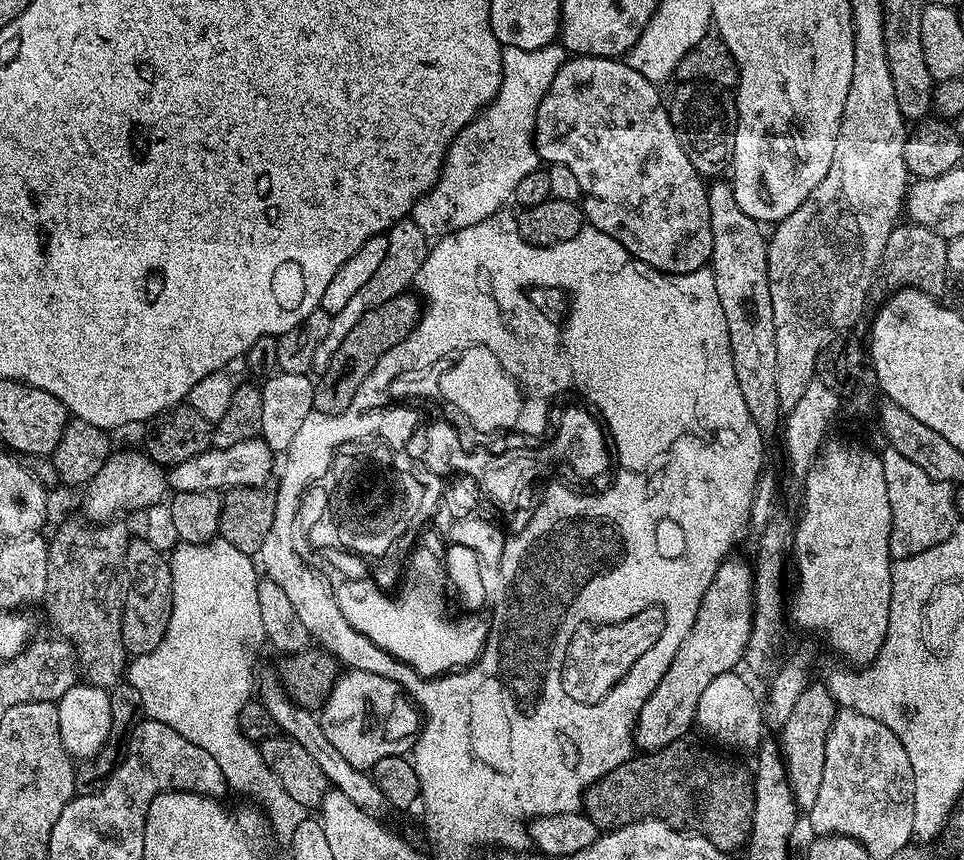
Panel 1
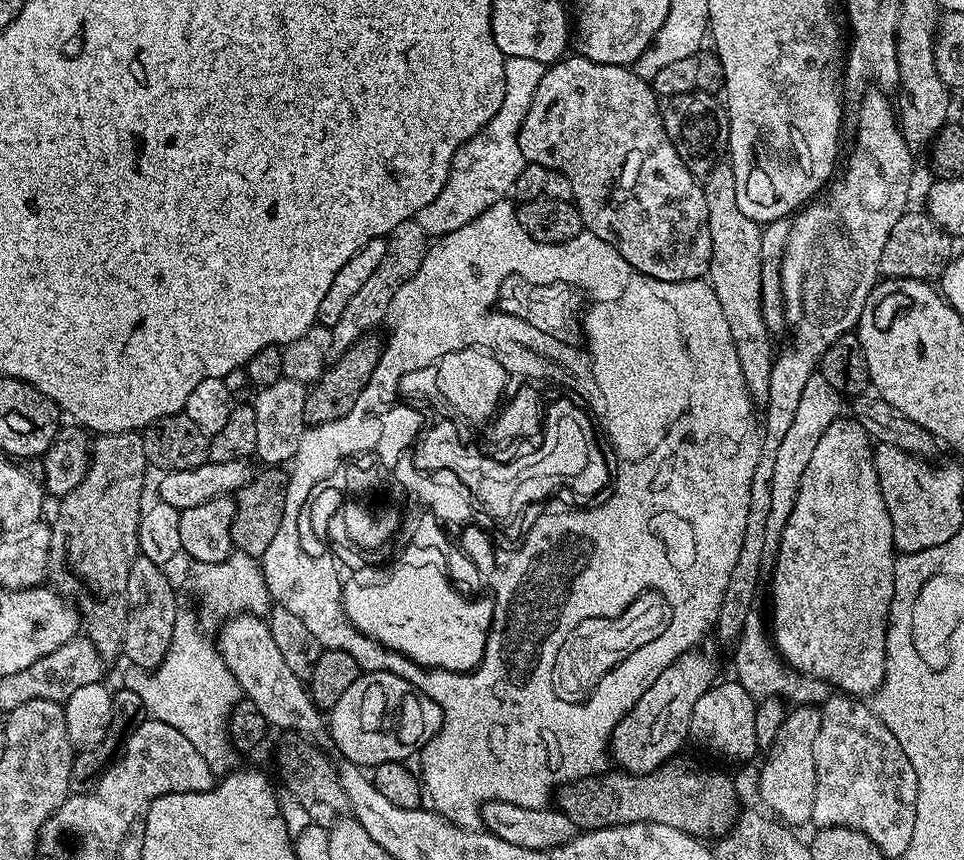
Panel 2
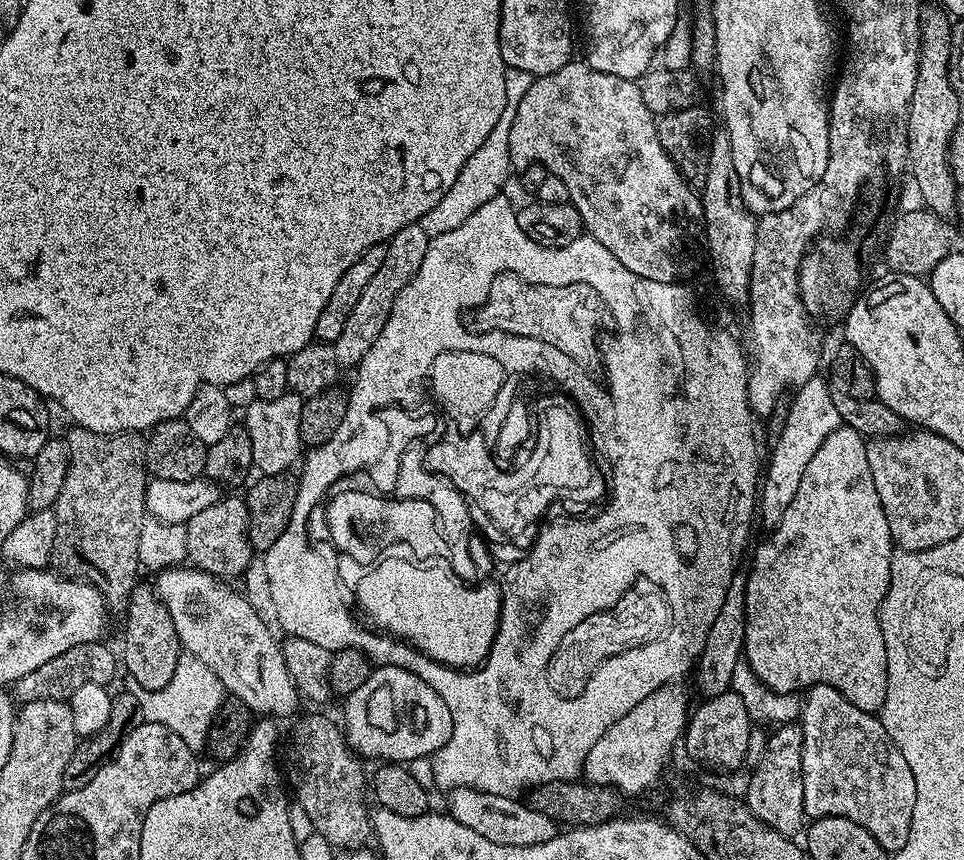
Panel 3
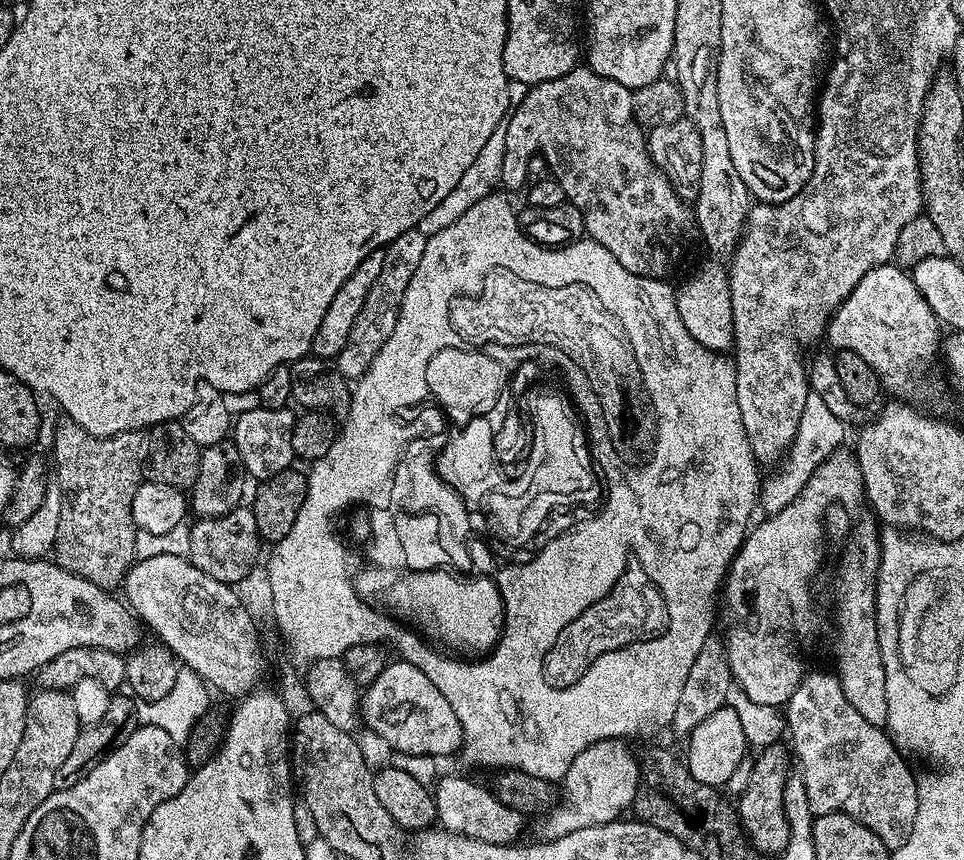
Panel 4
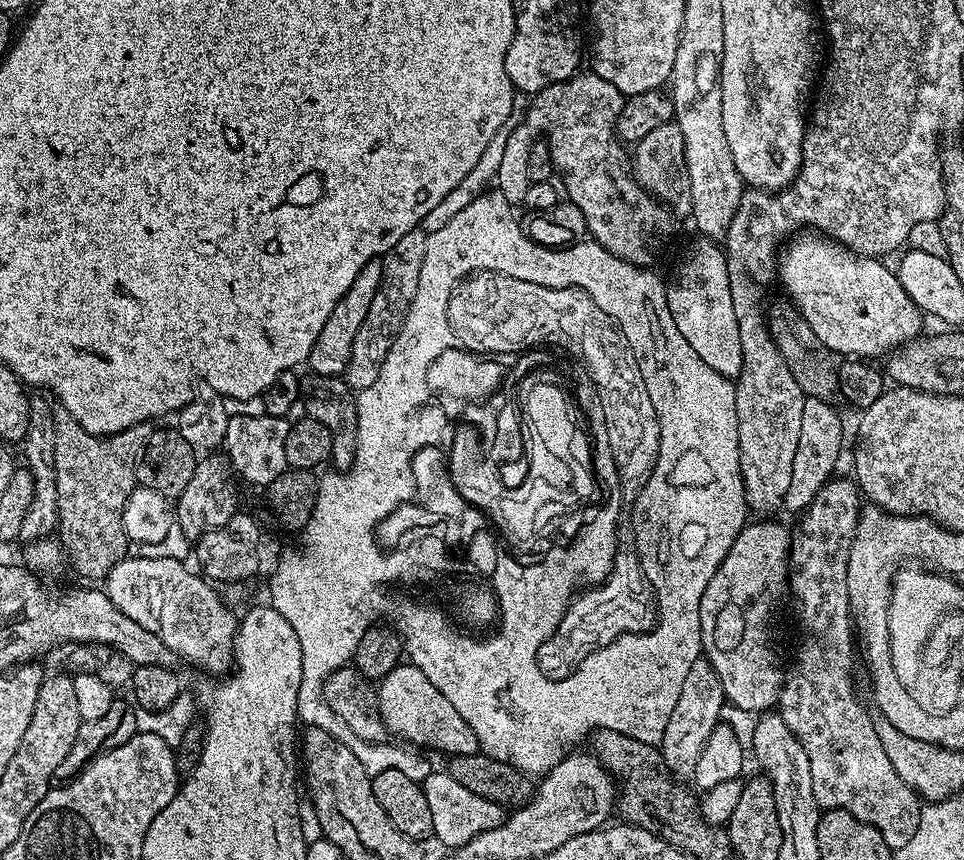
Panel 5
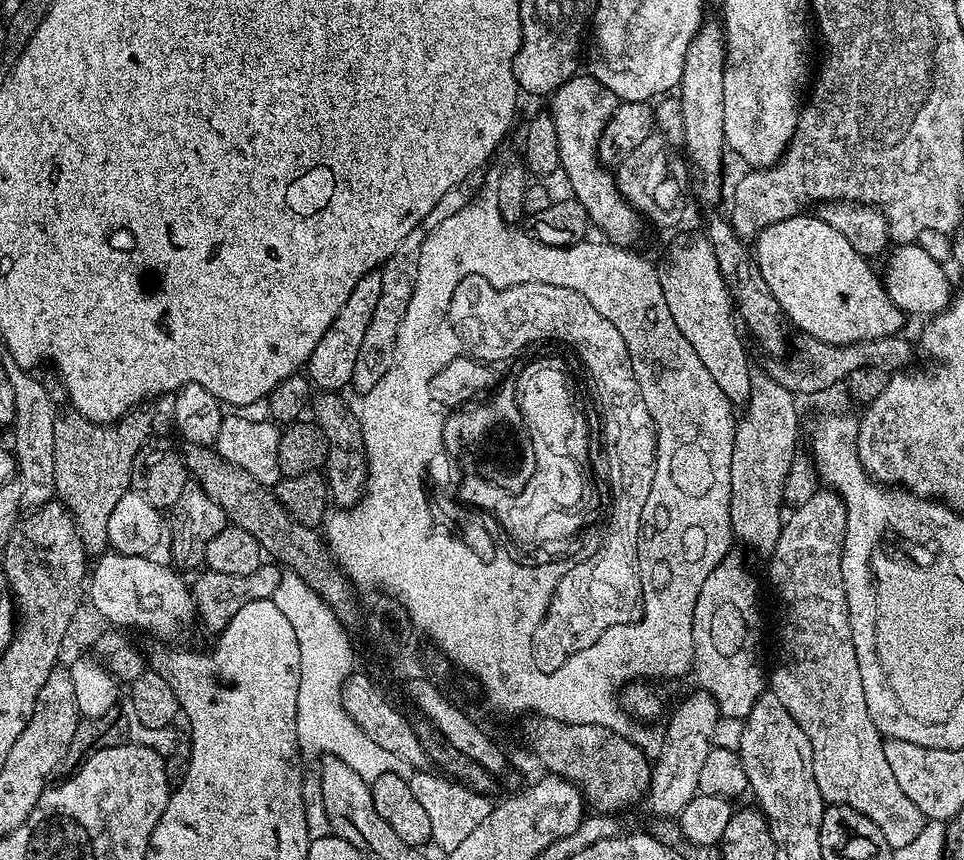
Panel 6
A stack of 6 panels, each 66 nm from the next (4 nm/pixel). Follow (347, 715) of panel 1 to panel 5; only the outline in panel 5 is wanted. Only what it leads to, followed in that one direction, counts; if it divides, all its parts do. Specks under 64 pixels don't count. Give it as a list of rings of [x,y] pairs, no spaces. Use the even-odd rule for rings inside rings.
[[[400,662],[390,670],[375,689],[376,704],[380,707],[380,717],[393,737],[401,736],[412,744],[421,744],[424,748],[437,748],[448,756],[474,756],[480,752],[480,743],[466,726],[462,714],[450,706],[450,698],[430,682],[422,670],[410,662]]]

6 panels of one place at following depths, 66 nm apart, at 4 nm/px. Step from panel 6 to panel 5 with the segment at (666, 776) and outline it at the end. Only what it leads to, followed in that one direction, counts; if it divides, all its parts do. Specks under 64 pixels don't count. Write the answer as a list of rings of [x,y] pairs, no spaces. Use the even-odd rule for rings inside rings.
[[[701,658],[690,666],[690,674],[678,694],[678,703],[666,721],[666,734],[662,734],[662,742],[658,746],[668,771],[677,778],[691,777],[706,746],[710,734],[721,723],[720,712],[726,706],[722,682],[718,674],[709,666],[708,661]]]

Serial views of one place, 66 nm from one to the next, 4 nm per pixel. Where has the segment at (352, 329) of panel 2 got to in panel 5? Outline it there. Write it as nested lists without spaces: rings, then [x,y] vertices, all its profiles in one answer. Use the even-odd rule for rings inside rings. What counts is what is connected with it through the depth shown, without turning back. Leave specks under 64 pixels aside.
[[[423,227],[412,228],[410,234],[405,234],[382,258],[384,273],[378,286],[378,294],[374,294],[366,319],[354,337],[350,362],[342,377],[353,393],[359,394],[366,390],[366,386],[373,384],[374,378],[378,378],[378,370],[382,370],[382,362],[386,362],[386,354],[390,354],[394,346],[394,338],[400,332],[402,322],[410,310],[411,299],[414,298],[414,292],[418,287],[419,270],[425,257],[427,238],[428,233]]]

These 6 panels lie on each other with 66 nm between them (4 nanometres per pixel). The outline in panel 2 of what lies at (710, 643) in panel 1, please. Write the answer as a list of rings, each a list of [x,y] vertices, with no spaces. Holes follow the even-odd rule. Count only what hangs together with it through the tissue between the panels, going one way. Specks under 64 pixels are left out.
[[[700,650],[684,652],[658,678],[654,678],[654,686],[638,698],[638,702],[627,714],[618,722],[616,729],[612,731],[610,737],[610,752],[620,759],[619,767],[625,772],[632,772],[635,776],[652,772],[659,764],[666,763],[673,759],[674,754],[684,744],[684,739],[689,739],[689,728],[691,726],[691,714],[694,713],[694,706],[698,703],[698,698],[706,694],[708,688],[711,688],[717,679],[716,668],[712,665],[712,660],[708,656],[703,656]]]

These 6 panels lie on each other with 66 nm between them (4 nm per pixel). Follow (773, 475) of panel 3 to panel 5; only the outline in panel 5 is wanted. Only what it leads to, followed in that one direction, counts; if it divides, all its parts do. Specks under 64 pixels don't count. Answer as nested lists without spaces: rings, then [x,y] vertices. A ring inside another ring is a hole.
[[[805,399],[802,410],[802,431],[798,438],[798,451],[794,453],[794,471],[790,473],[790,486],[786,489],[786,496],[782,505],[783,511],[803,513],[808,503],[822,490],[822,486],[833,479],[836,463],[840,460],[840,447],[844,444],[844,424],[838,413],[832,409],[833,405],[827,400]]]

